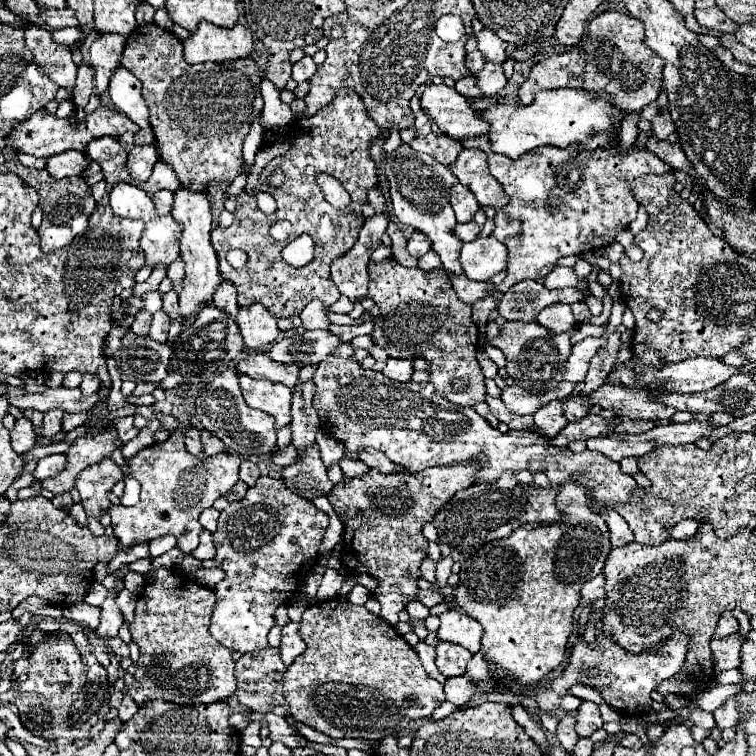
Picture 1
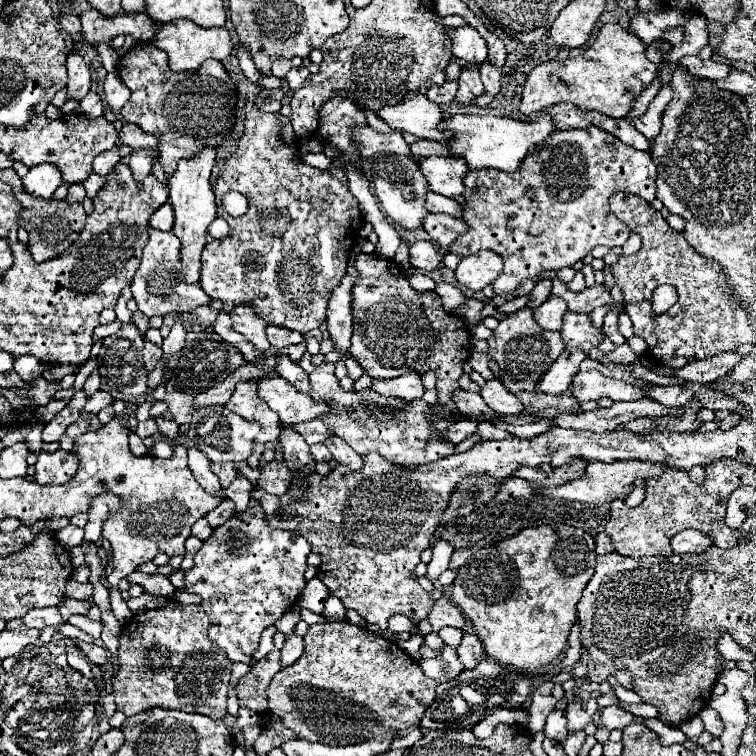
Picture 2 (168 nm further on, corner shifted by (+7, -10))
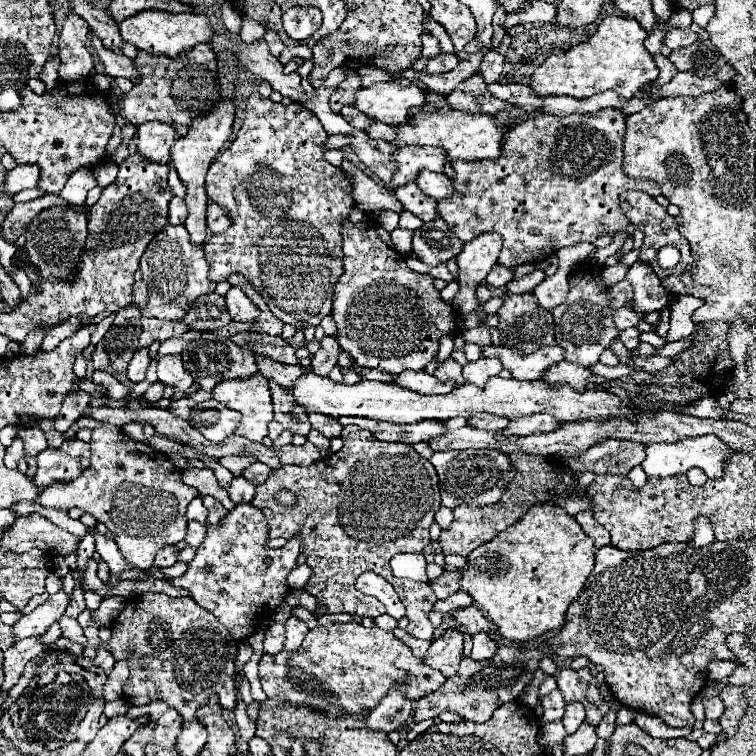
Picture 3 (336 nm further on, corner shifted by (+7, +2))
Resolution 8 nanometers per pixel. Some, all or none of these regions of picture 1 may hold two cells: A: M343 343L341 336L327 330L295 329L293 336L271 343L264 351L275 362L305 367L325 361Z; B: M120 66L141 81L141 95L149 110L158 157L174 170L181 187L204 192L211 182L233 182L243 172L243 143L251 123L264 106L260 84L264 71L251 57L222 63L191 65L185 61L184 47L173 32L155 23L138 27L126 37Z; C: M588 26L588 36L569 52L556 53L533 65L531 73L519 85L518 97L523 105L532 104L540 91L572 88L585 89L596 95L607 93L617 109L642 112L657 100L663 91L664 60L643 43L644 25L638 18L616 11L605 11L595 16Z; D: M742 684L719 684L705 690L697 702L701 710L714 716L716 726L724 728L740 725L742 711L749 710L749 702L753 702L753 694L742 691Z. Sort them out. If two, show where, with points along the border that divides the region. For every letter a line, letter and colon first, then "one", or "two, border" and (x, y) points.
A: one
B: one
C: one
D: two, border (740, 692), (731, 695), (712, 713)

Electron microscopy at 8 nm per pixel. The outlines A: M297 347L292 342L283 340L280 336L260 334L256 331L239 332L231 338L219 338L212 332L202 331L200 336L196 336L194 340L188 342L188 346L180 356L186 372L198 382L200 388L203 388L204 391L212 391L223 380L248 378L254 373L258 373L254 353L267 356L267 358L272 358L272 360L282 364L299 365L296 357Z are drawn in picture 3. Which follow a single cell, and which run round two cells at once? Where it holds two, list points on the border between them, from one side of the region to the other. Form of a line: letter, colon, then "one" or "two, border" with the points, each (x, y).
A: two, border (230, 339), (242, 347), (253, 353)

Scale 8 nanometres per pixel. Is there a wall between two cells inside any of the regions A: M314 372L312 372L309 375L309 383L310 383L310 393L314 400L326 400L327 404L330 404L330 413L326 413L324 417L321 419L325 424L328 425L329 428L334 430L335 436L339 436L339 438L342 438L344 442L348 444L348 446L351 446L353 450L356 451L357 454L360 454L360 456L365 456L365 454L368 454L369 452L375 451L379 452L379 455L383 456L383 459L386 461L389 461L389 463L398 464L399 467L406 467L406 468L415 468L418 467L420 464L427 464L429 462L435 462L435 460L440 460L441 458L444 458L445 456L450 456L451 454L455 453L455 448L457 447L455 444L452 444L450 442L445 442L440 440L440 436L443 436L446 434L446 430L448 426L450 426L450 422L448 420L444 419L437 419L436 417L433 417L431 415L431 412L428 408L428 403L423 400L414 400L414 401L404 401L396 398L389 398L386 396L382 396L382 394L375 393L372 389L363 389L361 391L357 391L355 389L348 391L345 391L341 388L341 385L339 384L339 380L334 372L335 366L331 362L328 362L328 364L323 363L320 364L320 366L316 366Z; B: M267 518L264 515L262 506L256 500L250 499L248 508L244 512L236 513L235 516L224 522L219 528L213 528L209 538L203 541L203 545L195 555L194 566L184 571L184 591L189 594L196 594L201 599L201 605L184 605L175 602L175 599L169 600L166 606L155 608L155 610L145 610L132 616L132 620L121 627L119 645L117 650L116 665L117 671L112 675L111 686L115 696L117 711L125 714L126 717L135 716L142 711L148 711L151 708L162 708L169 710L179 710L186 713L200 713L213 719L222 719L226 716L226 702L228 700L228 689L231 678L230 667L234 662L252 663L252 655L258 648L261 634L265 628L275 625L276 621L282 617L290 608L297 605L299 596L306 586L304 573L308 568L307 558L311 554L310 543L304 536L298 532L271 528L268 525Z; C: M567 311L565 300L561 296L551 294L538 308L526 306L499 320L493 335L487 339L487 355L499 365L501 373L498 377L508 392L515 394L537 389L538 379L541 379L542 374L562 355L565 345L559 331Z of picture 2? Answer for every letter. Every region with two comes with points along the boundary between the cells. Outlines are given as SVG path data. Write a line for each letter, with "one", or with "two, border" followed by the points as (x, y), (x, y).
A: one
B: two, border (201, 605), (209, 623), (206, 635), (225, 653), (231, 663)
C: two, border (533, 309), (533, 317), (539, 325), (546, 330), (558, 331)

